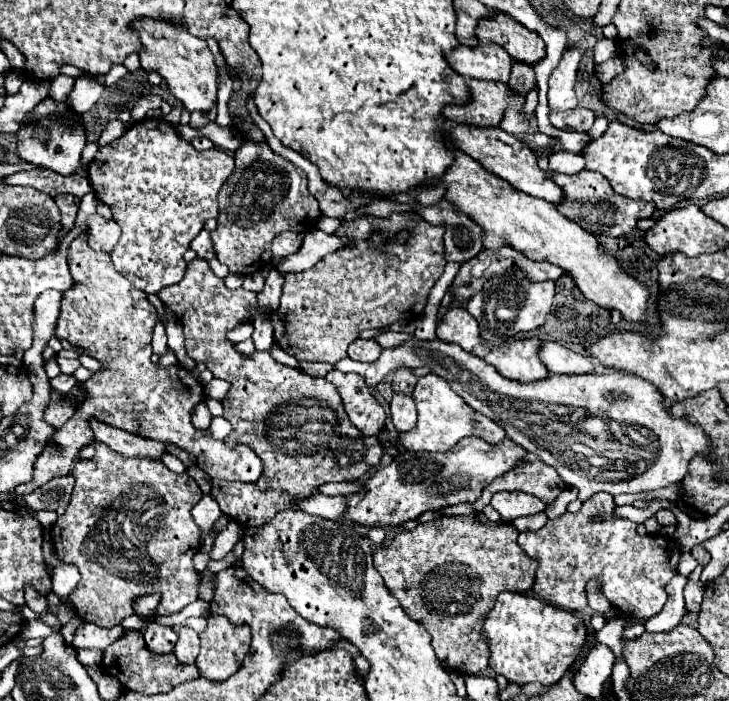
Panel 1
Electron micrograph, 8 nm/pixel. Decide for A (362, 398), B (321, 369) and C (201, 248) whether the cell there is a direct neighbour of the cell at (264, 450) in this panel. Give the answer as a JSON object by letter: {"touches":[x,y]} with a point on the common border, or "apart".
{"A":{"touches":[345,410]},"B":{"touches":[310,374]},"C":{"touches":[202,259]}}

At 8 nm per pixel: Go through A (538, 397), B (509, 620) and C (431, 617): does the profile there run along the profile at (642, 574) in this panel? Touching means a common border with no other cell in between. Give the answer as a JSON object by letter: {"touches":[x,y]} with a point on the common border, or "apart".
{"A":{"touches":[599,492]},"B":{"touches":[555,605]},"C":{"touches":[528,557]}}

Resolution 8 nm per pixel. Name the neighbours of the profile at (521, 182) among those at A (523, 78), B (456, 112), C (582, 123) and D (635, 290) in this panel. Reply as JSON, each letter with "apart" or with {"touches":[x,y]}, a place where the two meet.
{"A":"apart","B":{"touches":[477,126]},"C":"apart","D":{"touches":[503,178]}}

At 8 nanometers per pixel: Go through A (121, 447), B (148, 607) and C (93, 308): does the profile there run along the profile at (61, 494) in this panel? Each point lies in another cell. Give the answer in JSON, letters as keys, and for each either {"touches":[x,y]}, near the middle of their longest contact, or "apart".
{"A":"apart","B":"apart","C":{"touches":[44,483]}}

